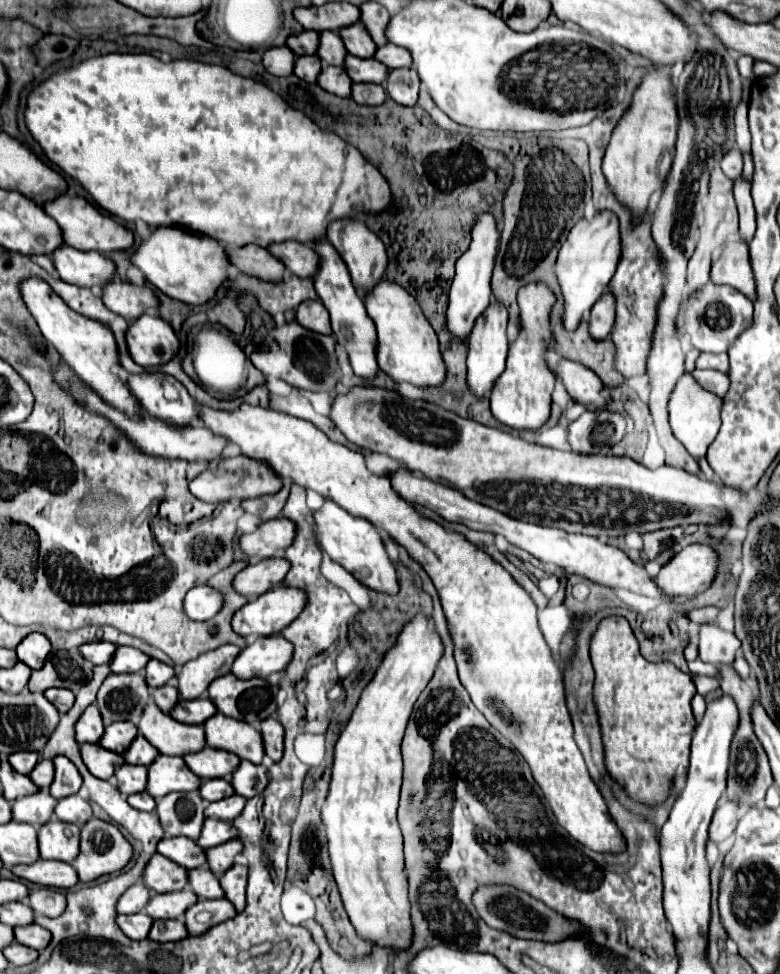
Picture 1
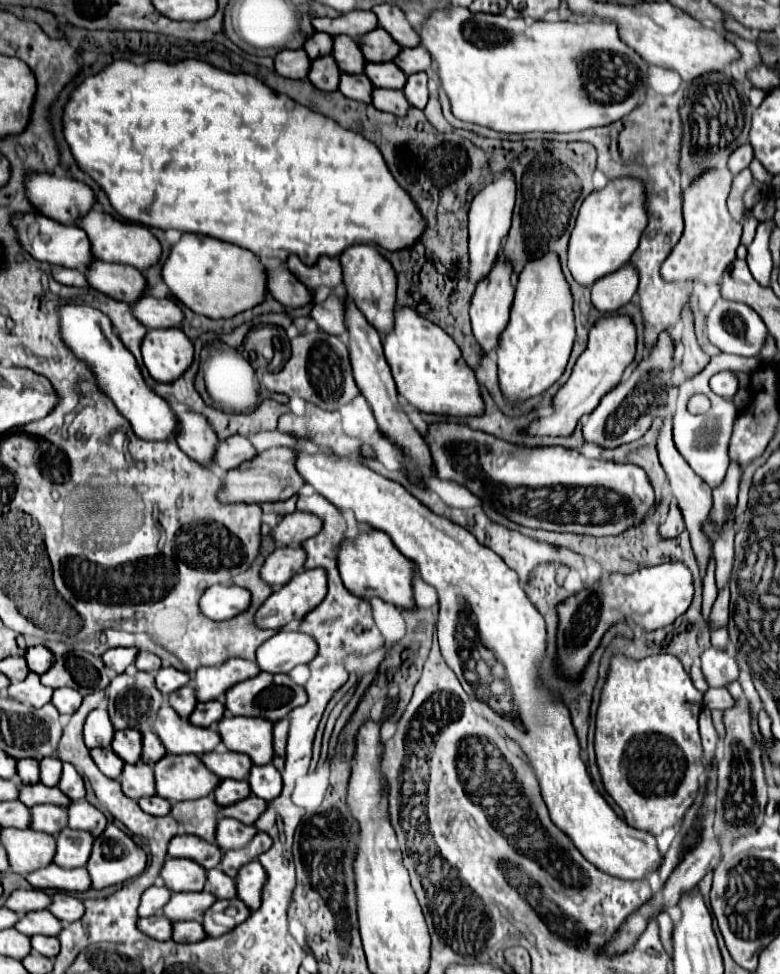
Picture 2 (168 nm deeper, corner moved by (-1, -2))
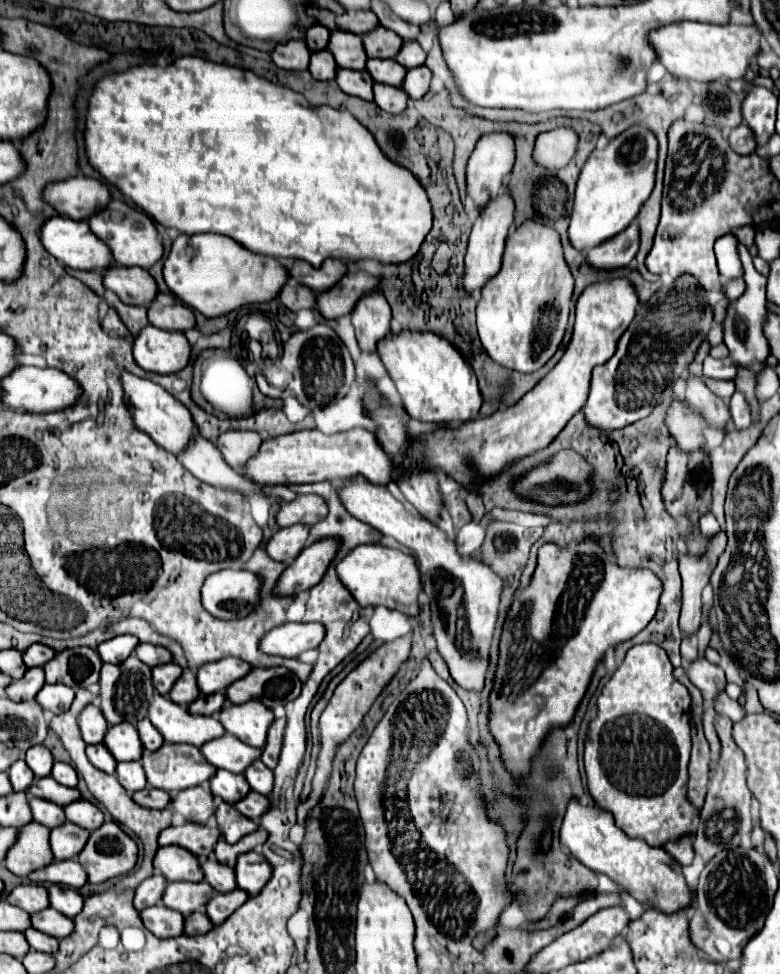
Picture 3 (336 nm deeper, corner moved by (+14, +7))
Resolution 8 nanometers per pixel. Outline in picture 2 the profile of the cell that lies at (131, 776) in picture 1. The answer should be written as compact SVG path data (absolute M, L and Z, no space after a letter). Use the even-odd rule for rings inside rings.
M143 762L125 764L119 782L123 786L123 794L133 798L133 800L139 800L143 796L153 796L155 794L153 770L151 770L151 766L143 764Z

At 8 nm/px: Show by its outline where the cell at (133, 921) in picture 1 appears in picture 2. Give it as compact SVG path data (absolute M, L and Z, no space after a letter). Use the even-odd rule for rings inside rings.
M155 914L149 918L139 918L137 928L153 940L169 940L171 938L171 922L167 918L163 918L161 914Z

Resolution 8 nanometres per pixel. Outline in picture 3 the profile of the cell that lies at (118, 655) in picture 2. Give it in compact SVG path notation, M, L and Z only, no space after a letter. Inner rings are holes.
M118 635L114 639L108 639L108 641L100 643L98 645L98 653L100 653L102 661L120 665L130 653L134 653L138 643L140 641L136 637L132 637L132 635Z

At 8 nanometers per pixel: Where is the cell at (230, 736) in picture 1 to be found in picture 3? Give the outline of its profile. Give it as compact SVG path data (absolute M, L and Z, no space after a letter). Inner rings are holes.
M248 701L244 705L226 703L218 715L224 729L240 741L252 747L266 745L266 733L274 721L274 713L260 701Z

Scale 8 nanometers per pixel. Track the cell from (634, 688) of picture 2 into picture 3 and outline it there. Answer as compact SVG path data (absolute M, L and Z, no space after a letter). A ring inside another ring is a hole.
M654 643L634 645L598 697L598 715L590 723L586 737L584 763L588 791L602 811L612 813L616 825L628 835L644 839L652 847L662 847L684 835L694 835L694 819L700 811L688 801L688 761L692 749L690 737L690 695L674 679L674 667L664 649Z

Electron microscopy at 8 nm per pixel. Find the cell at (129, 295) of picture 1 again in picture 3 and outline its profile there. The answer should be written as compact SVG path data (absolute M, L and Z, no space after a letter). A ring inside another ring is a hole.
M154 301L148 307L148 317L150 323L164 329L164 331L188 331L196 327L196 319L190 307L186 305L160 305L158 301Z

